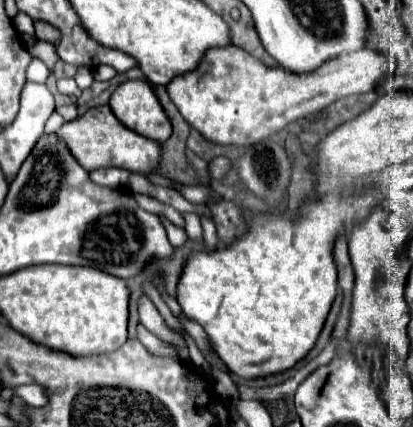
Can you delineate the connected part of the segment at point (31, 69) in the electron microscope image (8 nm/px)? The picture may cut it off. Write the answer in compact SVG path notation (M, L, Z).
M34 58L34 60L30 62L30 66L28 66L26 80L28 80L28 82L40 82L40 84L42 84L42 82L46 82L48 74L50 74L50 70L46 68L46 64Z

